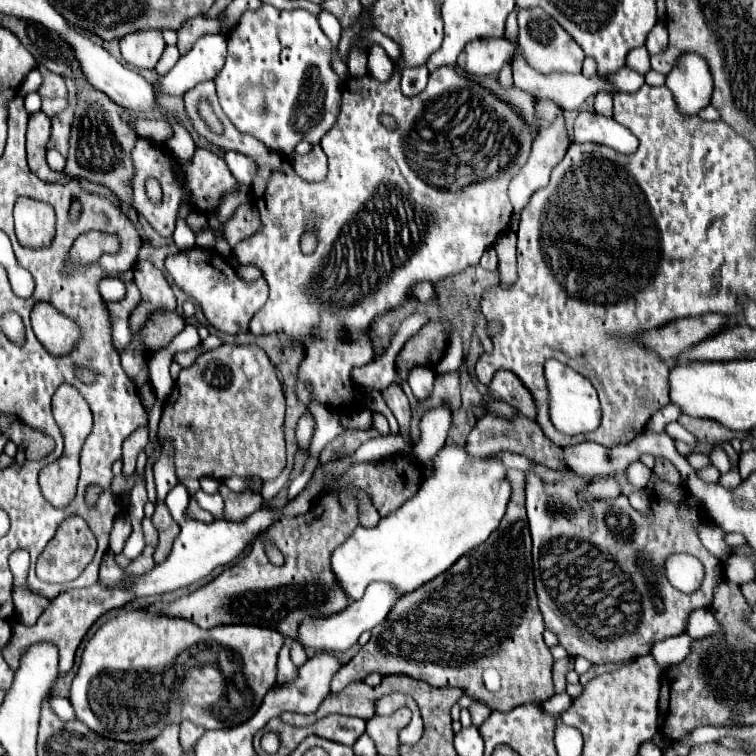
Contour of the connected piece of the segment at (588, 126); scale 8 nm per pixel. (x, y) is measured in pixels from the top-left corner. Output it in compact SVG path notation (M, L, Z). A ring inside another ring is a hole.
M584 111L578 115L574 123L574 141L608 145L620 153L634 153L638 149L638 139L626 127L594 111Z

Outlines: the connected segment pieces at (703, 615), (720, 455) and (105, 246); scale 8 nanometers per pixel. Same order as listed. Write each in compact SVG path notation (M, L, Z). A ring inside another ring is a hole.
M700 609L694 611L692 617L688 619L688 627L686 627L686 635L690 635L692 639L700 639L700 637L708 637L708 635L718 635L722 629L716 623L714 615L710 613L710 609Z
M714 449L712 453L710 453L710 459L712 459L712 463L720 469L720 473L728 473L734 465L730 463L730 459L728 459L728 455L722 451L722 449Z
M97 231L80 235L69 252L70 261L86 265L97 261L104 253L118 251L118 237Z

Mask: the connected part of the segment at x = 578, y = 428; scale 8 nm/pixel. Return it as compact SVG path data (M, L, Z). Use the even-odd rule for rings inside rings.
M550 359L544 363L544 377L546 377L546 387L550 395L550 421L552 425L566 435L580 435L580 433L590 433L600 425L600 403L596 389L592 383L576 373L574 369L558 363L556 359Z

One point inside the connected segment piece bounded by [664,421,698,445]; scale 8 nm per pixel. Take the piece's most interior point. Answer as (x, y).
(675, 430)

